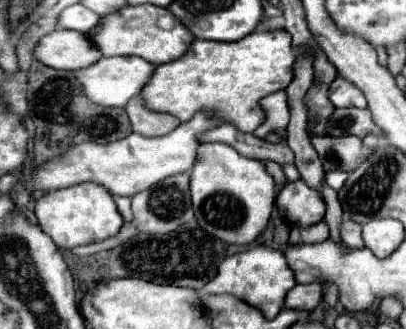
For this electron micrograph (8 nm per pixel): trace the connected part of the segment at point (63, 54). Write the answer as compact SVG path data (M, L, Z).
M56 30L40 40L34 58L58 70L82 70L102 58L90 36L76 30Z

